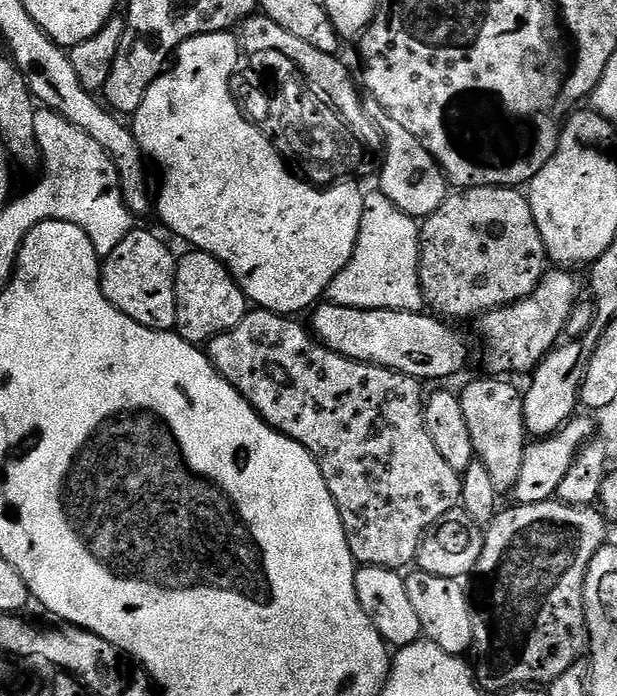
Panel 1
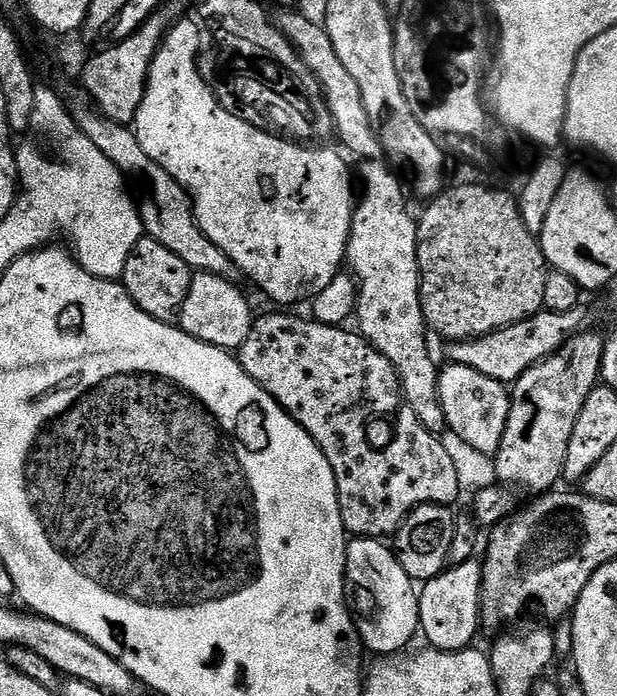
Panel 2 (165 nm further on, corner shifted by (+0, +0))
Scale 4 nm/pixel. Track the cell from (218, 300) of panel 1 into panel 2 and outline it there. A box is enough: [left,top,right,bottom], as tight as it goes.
[178,272,254,350]

